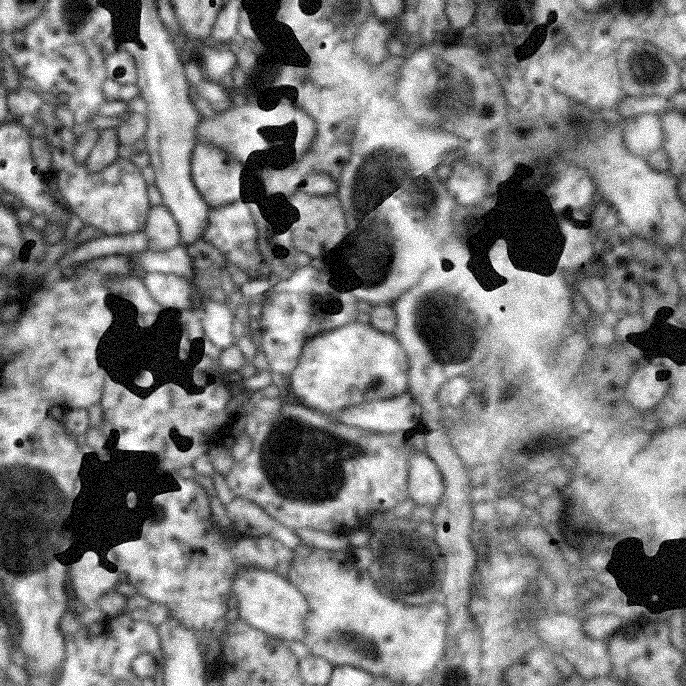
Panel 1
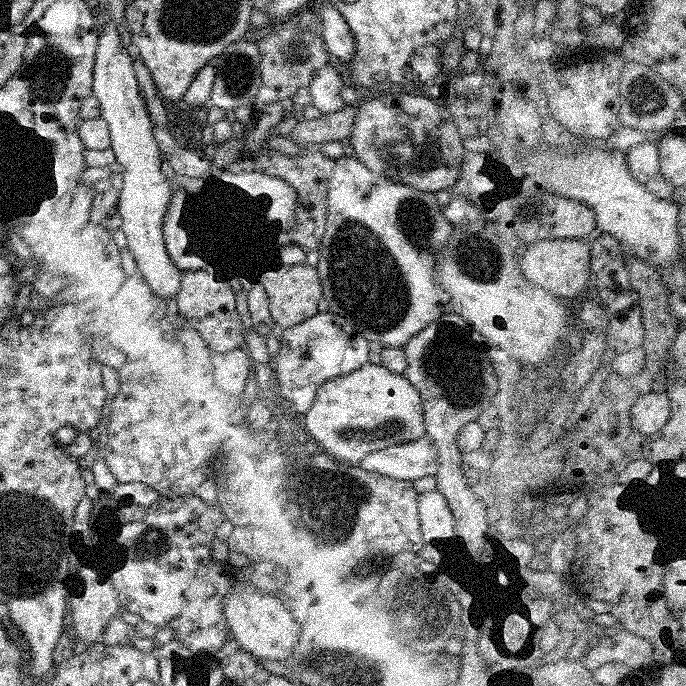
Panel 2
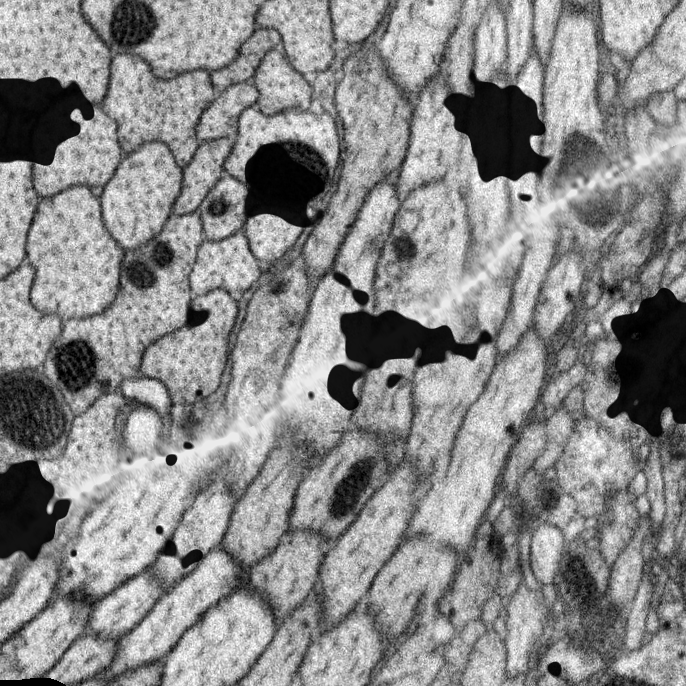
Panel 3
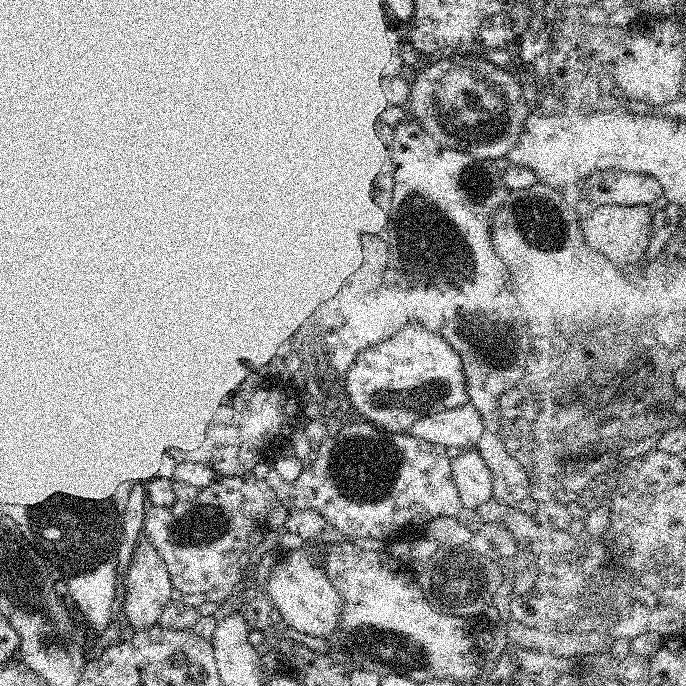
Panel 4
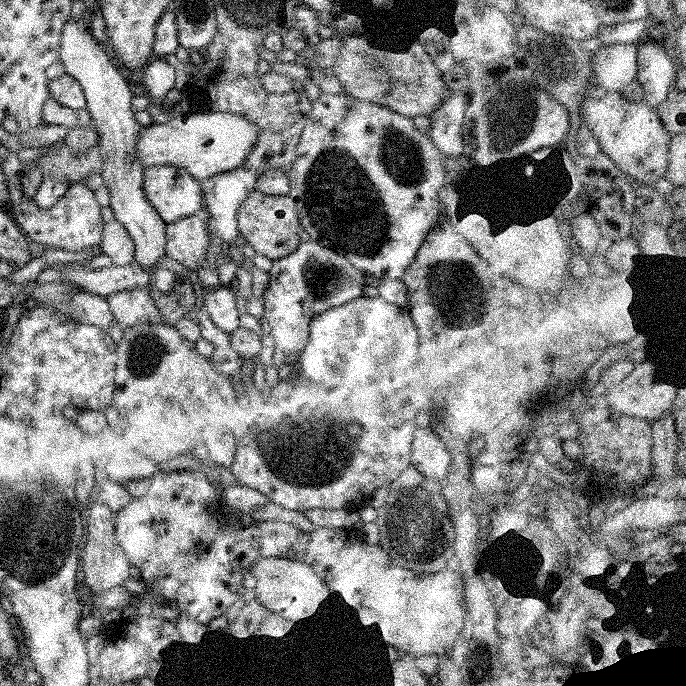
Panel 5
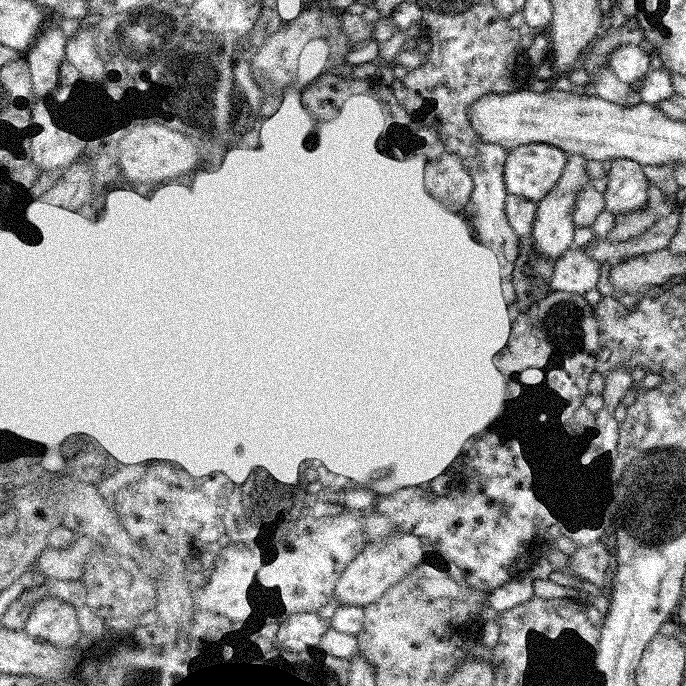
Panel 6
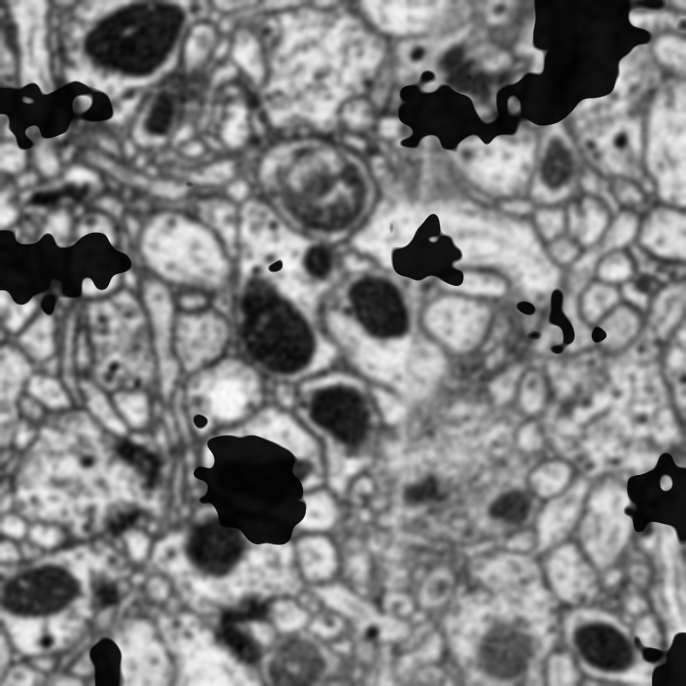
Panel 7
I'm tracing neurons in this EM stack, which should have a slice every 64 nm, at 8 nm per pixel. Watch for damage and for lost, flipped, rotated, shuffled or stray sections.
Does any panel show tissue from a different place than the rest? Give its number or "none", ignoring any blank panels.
3

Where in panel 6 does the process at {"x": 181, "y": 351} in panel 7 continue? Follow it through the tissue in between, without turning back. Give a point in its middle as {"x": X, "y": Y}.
{"x": 444, "y": 189}

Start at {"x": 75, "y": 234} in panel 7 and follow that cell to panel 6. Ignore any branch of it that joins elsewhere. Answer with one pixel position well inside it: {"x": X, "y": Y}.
{"x": 532, "y": 170}

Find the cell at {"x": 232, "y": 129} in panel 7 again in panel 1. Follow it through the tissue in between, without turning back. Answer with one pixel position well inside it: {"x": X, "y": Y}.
{"x": 369, "y": 41}

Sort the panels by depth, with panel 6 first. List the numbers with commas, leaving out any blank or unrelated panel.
6, 5, 1, 2, 4, 7

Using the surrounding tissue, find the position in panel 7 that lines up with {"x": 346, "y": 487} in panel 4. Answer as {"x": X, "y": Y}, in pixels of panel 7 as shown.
{"x": 193, "y": 562}

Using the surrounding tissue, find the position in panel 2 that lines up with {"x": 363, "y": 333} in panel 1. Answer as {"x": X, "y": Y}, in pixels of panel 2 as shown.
{"x": 377, "y": 377}

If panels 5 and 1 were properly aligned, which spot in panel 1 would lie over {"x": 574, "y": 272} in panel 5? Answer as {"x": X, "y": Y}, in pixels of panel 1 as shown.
{"x": 583, "y": 337}

